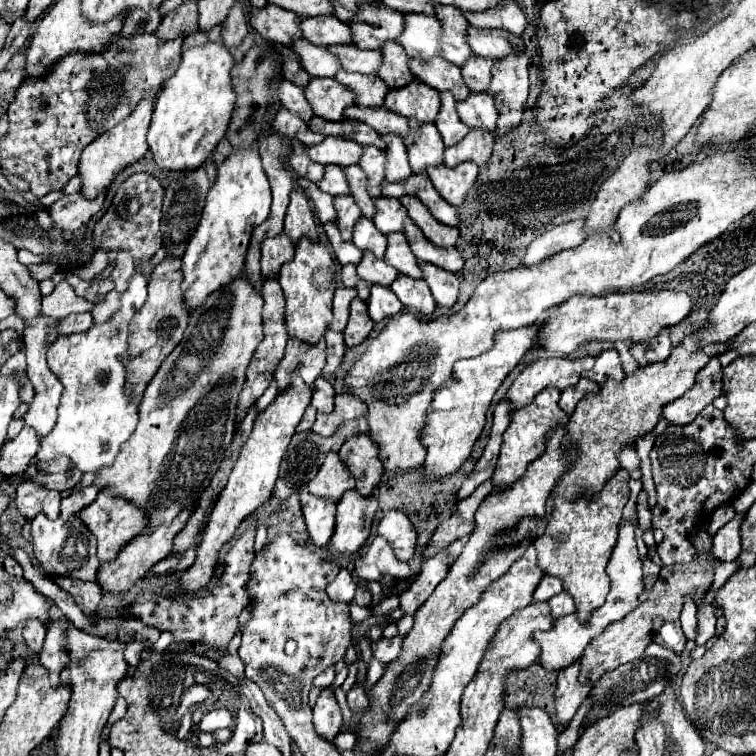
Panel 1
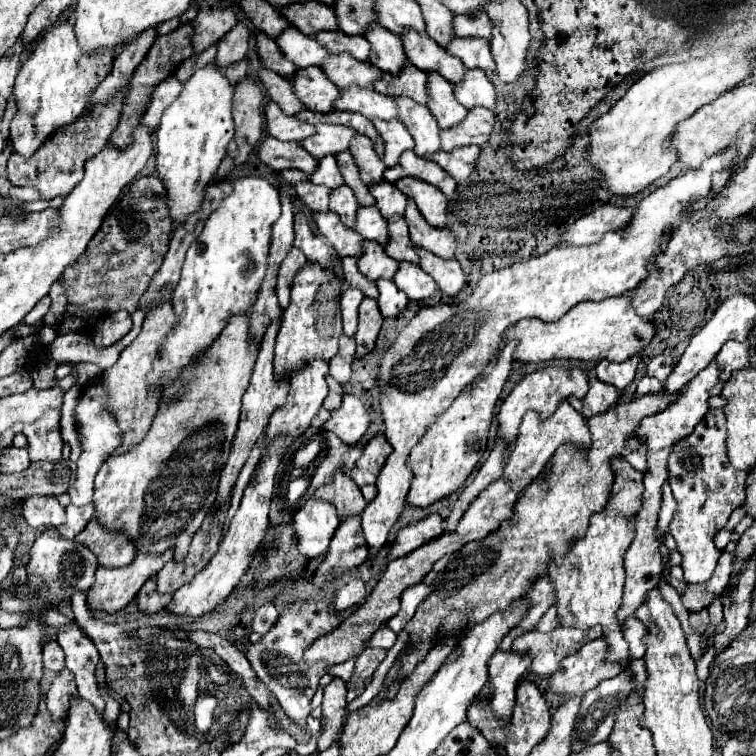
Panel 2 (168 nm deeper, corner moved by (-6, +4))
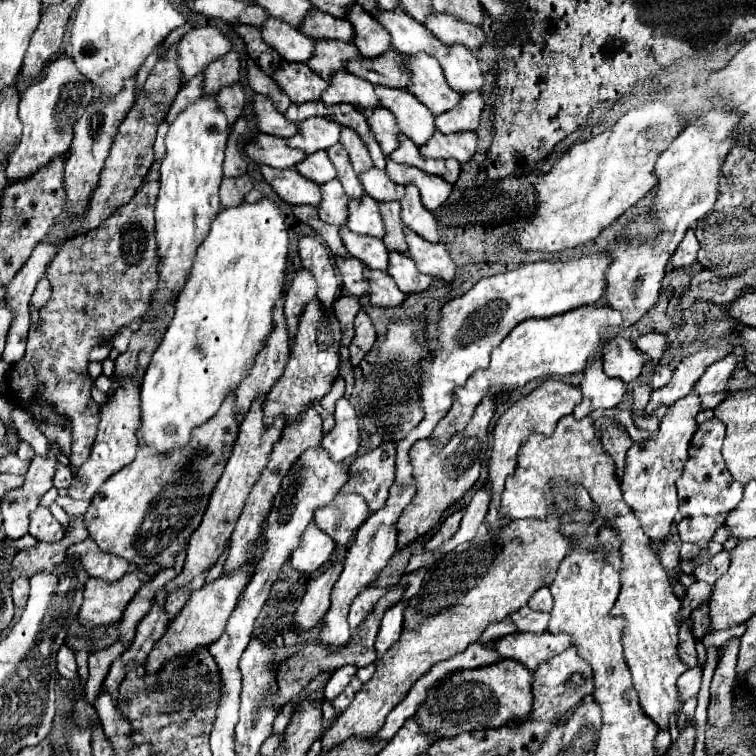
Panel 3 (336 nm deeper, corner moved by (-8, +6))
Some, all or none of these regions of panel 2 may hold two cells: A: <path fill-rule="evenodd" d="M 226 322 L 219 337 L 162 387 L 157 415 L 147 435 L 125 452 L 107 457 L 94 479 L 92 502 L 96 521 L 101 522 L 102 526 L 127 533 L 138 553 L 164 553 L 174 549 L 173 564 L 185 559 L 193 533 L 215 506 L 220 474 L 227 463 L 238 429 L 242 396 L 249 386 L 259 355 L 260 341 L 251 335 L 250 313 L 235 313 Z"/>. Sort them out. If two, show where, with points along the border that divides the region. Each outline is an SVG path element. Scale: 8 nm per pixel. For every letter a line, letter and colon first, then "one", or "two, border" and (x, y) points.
A: one

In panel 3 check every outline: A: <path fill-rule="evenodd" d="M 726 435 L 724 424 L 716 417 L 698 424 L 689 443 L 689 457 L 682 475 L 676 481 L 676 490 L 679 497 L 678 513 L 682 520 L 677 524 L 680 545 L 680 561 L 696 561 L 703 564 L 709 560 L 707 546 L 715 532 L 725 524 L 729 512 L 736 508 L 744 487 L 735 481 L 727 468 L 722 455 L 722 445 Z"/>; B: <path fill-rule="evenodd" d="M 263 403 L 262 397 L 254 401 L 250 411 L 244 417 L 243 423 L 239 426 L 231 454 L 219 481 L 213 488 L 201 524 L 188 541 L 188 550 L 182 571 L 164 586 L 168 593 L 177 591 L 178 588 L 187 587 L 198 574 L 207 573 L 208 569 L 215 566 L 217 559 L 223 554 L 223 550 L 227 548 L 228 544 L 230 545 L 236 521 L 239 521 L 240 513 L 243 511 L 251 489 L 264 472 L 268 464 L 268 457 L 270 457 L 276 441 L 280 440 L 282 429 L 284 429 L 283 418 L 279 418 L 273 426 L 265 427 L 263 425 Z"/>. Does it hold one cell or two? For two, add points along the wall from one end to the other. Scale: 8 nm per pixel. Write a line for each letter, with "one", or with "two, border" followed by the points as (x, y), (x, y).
A: two, border (682, 543), (694, 543), (700, 549), (694, 559)
B: one

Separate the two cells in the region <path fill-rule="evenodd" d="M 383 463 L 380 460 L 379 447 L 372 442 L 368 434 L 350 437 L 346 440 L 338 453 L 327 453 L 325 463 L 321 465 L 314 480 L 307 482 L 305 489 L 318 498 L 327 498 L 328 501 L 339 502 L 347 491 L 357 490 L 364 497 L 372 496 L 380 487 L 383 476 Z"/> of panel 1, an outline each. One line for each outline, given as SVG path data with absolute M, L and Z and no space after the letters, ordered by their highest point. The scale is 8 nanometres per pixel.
M368 434L350 437L338 452L339 460L355 480L355 489L359 495L372 496L380 487L383 476L383 463L380 460L379 447L372 442Z
M327 453L325 463L321 465L314 480L307 482L305 489L318 498L339 502L347 491L355 489L355 480L339 460L338 453Z

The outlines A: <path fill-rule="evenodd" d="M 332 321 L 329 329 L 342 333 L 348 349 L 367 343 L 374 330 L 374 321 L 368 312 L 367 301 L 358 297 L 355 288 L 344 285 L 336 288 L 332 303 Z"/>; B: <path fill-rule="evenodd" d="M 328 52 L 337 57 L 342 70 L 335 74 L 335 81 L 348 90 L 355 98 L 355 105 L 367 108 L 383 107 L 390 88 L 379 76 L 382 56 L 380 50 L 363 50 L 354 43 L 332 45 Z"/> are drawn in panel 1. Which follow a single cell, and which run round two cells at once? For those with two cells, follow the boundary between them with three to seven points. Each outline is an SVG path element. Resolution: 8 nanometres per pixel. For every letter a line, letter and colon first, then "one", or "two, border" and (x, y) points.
A: two, border (357, 297), (350, 303), (348, 319), (342, 332)
B: two, border (342, 69), (358, 73), (376, 74)

